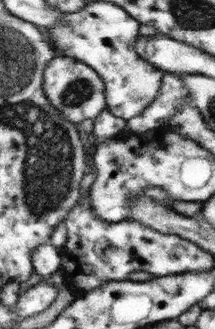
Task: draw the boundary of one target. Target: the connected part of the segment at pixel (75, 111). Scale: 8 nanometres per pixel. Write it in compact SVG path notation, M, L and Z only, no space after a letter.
M58 56L49 64L45 70L45 93L49 101L57 108L70 122L78 123L88 118L95 120L102 111L109 108L107 104L106 85L103 78L89 64L80 62L72 56Z

